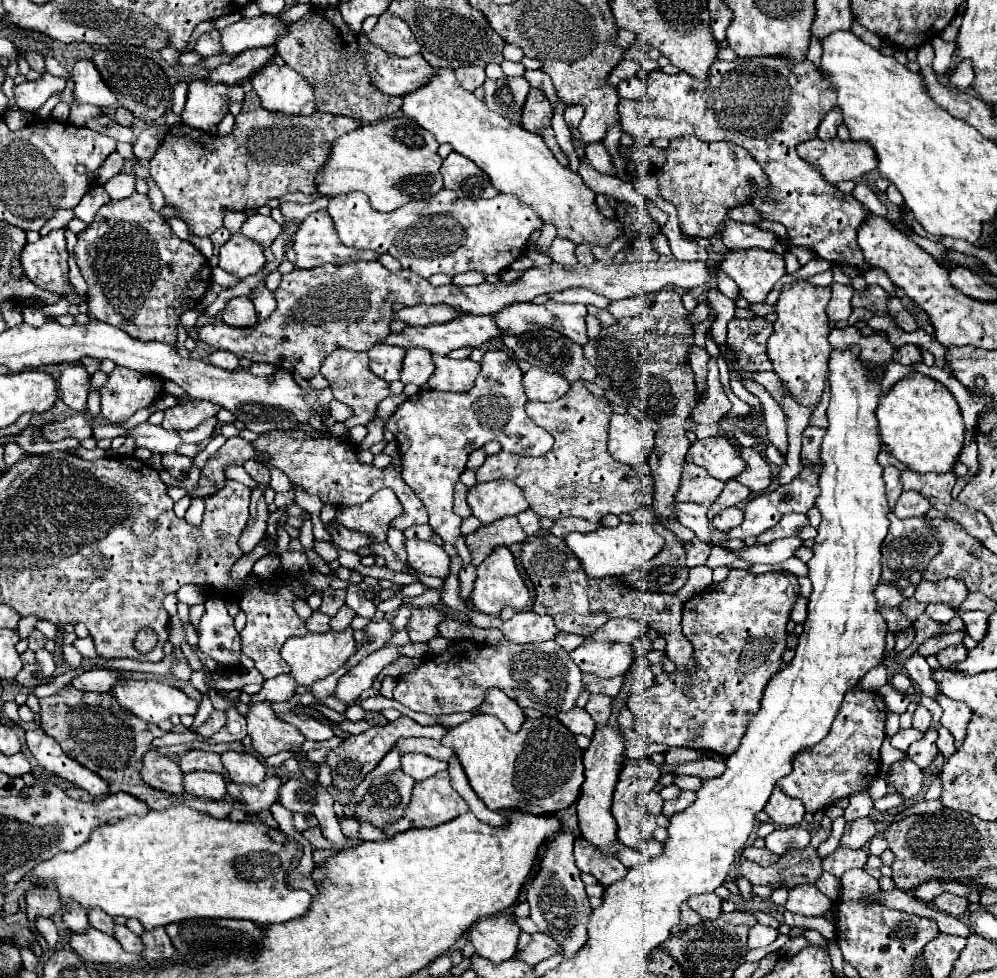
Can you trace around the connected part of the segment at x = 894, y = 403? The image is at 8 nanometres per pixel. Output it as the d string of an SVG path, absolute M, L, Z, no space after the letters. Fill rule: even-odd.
M912 371L880 399L876 409L884 449L916 473L950 473L964 447L964 421L952 393L938 381Z

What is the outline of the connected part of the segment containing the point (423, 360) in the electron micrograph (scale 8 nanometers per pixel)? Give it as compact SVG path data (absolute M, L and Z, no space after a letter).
M410 347L406 349L406 357L404 357L404 365L400 371L400 381L406 383L414 383L418 387L422 387L428 377L434 371L434 363L432 357L428 353L428 349L424 347Z

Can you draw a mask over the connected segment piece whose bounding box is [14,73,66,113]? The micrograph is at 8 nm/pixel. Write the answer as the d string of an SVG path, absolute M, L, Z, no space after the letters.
M44 73L40 79L36 81L24 81L20 85L14 87L14 97L16 97L16 105L22 111L28 113L36 113L52 93L62 91L66 85L64 79L54 77L50 73Z

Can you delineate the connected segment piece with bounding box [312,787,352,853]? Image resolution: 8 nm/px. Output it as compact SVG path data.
M318 787L318 805L316 805L316 809L312 809L312 813L318 817L320 829L322 829L324 837L326 837L328 841L332 841L332 843L334 843L334 851L340 853L340 851L350 849L352 843L350 843L348 837L340 831L340 823L338 823L338 817L336 817L336 813L334 813L332 807L334 807L332 795L330 795L326 789Z

